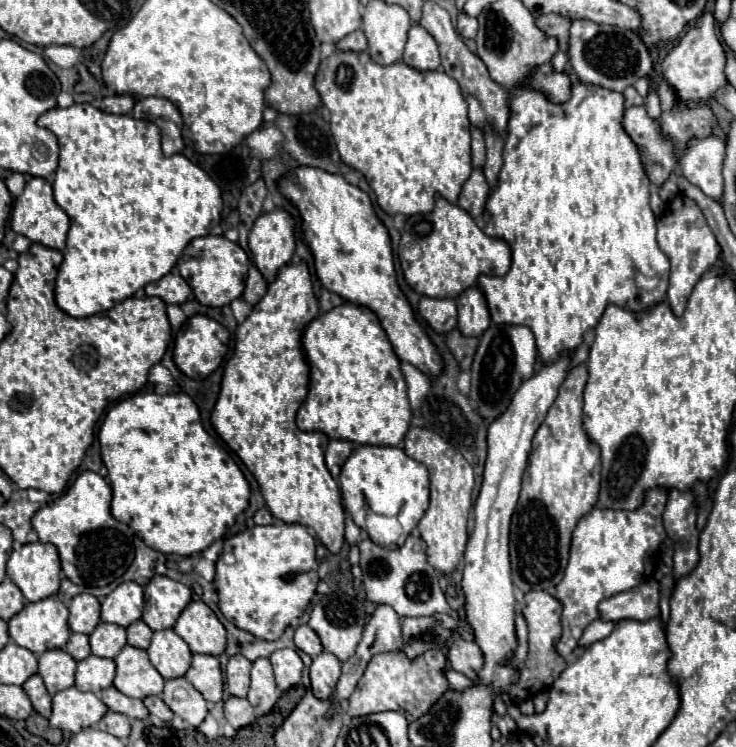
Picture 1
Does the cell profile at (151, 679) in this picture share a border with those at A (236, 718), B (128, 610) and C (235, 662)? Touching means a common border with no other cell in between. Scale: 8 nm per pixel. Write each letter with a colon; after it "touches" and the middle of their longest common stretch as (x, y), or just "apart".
A: apart
B: apart
C: apart

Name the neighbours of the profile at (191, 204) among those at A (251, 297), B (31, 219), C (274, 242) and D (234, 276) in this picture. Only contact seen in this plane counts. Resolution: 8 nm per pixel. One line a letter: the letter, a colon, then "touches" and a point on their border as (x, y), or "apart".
A: apart
B: touches (62, 211)
C: apart
D: touches (186, 246)

